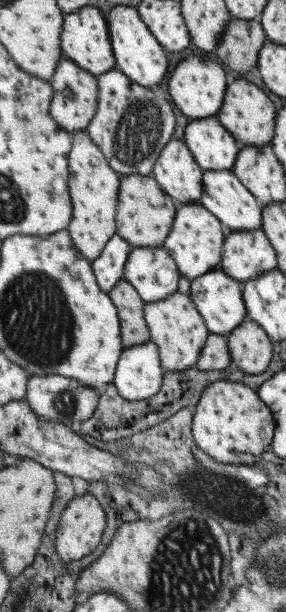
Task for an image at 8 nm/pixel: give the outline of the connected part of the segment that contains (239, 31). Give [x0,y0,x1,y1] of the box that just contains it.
[214,18,269,72]

